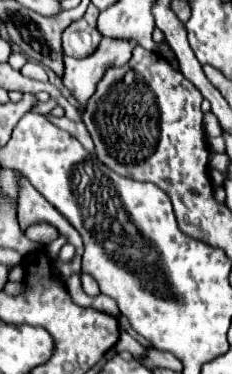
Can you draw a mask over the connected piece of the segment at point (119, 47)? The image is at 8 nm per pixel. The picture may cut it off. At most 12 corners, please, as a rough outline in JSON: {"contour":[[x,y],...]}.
{"contour":[[101,39],[85,59],[63,57],[63,85],[85,111],[103,73],[125,65],[133,41]]}

